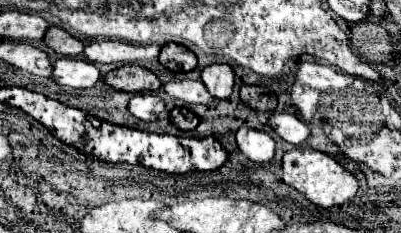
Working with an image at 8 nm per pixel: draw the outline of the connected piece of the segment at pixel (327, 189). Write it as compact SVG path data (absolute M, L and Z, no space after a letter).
M296 147L296 149L288 151L288 153L284 153L282 167L284 167L282 181L286 185L298 189L310 203L314 203L318 207L332 207L332 205L346 203L358 191L356 177L350 171L346 171L336 159L332 159L330 155L326 155L322 151L316 151L316 149Z

